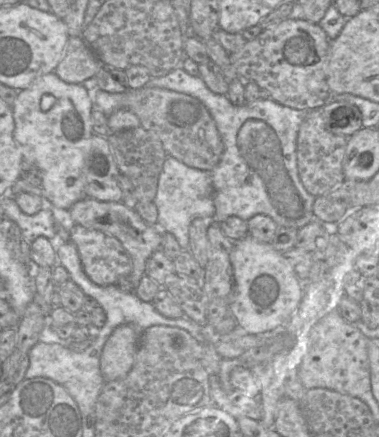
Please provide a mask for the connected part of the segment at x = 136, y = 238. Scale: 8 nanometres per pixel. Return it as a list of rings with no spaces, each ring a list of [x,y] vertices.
[[[84,198],[74,203],[68,212],[75,224],[111,235],[122,243],[132,261],[132,272],[127,278],[137,289],[146,275],[147,261],[156,250],[161,248],[161,229],[148,225],[136,211],[129,209],[123,202],[102,202],[94,198]]]

